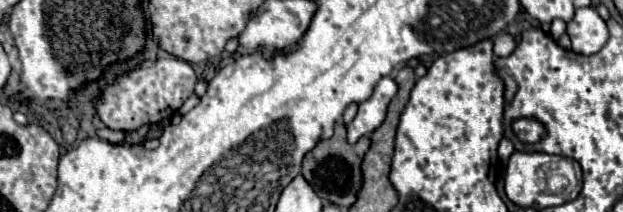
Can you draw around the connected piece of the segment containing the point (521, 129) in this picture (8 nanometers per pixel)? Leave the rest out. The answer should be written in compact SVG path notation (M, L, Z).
M516 118L512 122L512 130L518 136L518 140L524 144L536 144L546 134L544 126L540 126L540 122L536 122L536 118Z

